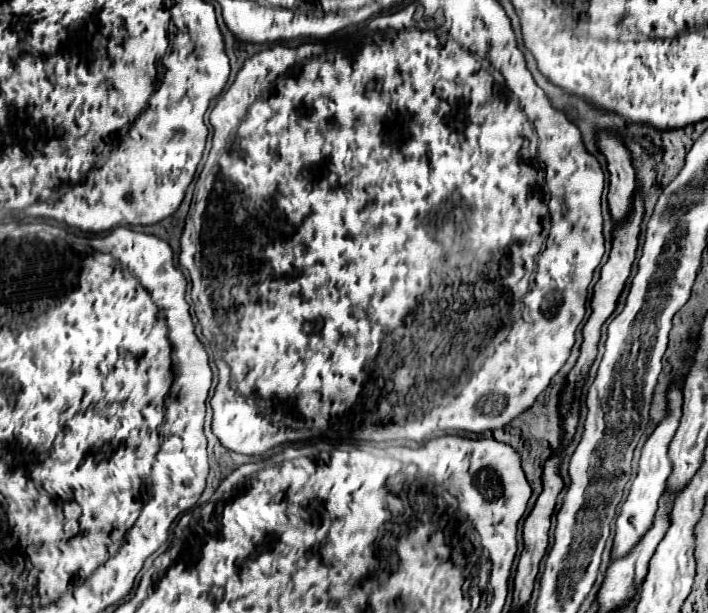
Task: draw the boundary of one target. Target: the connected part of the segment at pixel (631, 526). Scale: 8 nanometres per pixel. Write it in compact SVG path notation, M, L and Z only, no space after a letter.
M672 385L670 393L668 393L668 417L654 429L654 433L648 437L648 441L642 447L642 457L638 461L638 473L636 479L632 481L630 493L626 497L626 501L620 507L620 515L616 519L616 535L614 535L614 545L610 551L612 561L626 557L640 541L642 535L646 535L646 531L650 531L650 525L654 523L654 515L658 511L658 501L664 493L664 485L666 479L670 475L670 459L666 459L666 451L668 451L668 443L678 427L678 419L682 413L682 391L678 385Z

